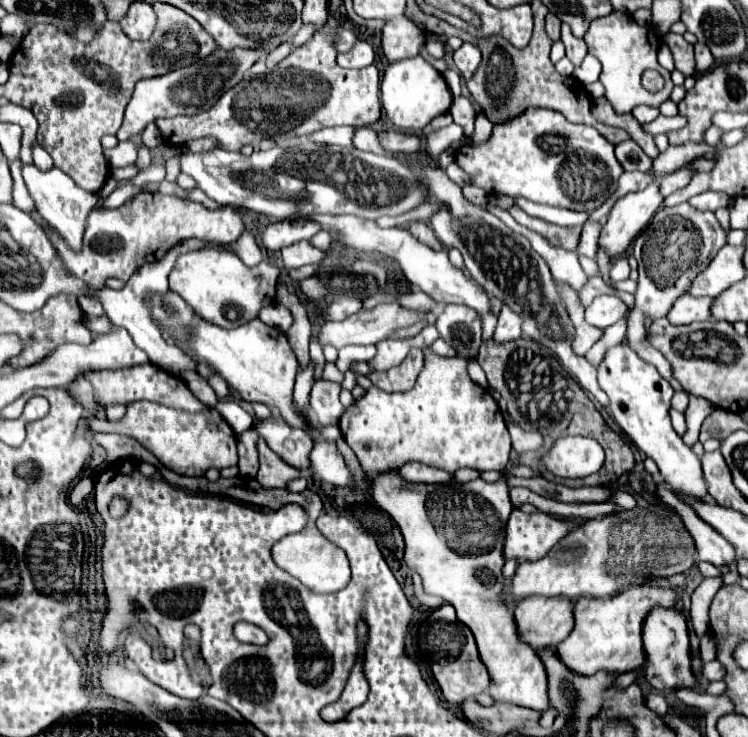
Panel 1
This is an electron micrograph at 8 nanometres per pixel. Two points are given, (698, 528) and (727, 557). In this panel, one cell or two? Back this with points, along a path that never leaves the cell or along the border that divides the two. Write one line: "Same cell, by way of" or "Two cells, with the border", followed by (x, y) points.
Same cell, by way of (723, 546)

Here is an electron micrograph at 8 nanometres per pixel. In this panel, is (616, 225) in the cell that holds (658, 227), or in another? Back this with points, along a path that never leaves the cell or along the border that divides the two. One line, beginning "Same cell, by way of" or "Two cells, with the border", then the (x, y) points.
Two cells, with the border (632, 244), (635, 238), (649, 225), (653, 216), (660, 210), (660, 207), (662, 207)

